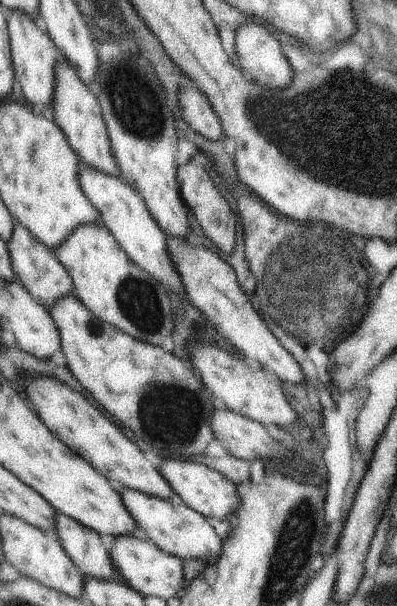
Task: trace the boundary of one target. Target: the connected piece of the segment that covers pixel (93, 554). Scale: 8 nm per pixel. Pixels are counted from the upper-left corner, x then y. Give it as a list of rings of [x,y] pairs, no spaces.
[[[59,511],[56,512],[56,528],[53,532],[68,558],[74,561],[85,578],[111,580],[118,577],[98,532],[78,524],[76,520]]]

